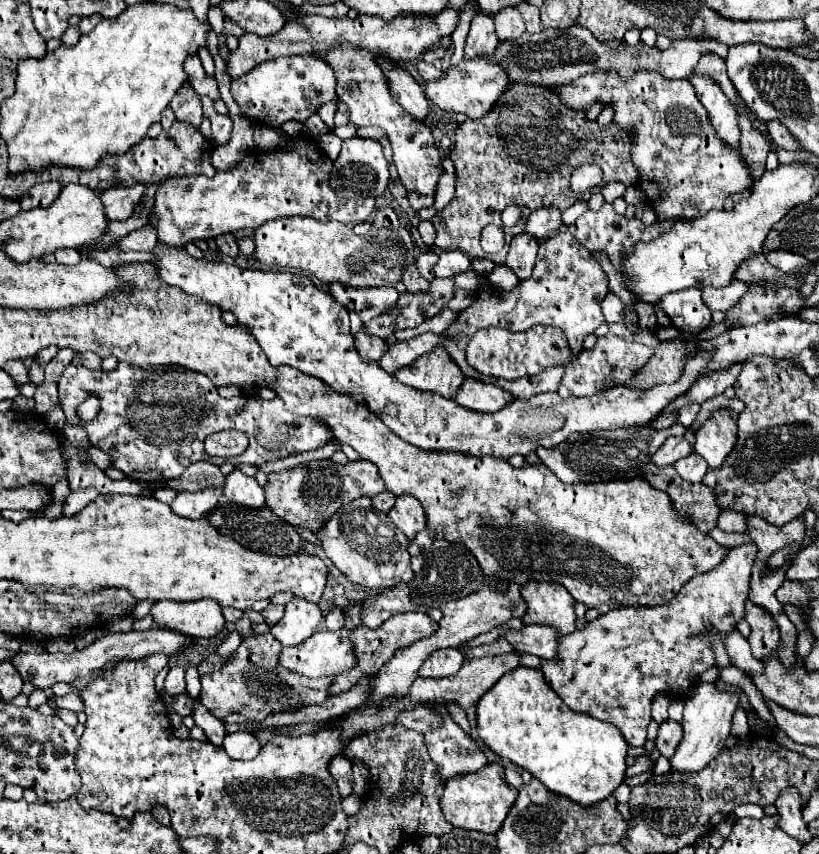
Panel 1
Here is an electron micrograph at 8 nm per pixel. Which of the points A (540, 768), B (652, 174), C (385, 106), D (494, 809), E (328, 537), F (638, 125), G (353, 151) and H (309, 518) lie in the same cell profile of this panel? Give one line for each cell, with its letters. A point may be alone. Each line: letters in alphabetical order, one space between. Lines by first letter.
A
B F
C
D
E
G
H

